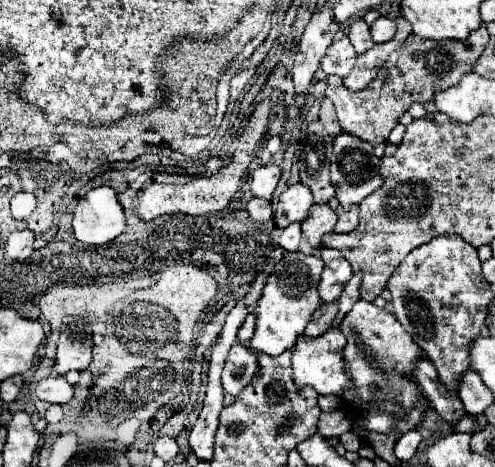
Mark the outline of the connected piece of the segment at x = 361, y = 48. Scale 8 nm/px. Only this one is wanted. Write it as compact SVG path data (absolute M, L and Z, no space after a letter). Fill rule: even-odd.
M352 18L348 22L348 32L346 34L348 34L348 38L350 38L350 42L352 42L352 46L358 54L362 54L362 52L366 52L374 46L372 36L370 36L370 28L362 18Z

